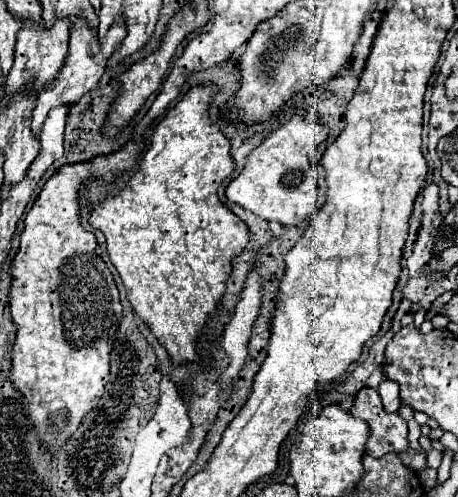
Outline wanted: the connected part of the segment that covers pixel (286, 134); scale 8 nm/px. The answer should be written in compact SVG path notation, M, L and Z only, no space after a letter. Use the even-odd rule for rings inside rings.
M297 112L247 156L241 174L227 186L227 198L265 220L277 220L283 226L301 224L307 214L317 209L317 182L311 154L327 134L329 128L321 120L309 120L307 112Z

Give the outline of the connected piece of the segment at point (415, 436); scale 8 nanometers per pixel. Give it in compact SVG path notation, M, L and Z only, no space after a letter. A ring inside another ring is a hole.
M411 420L411 422L409 422L409 444L411 444L411 448L413 448L415 452L423 452L423 448L419 446L419 436L421 436L419 424L417 424L415 420Z

